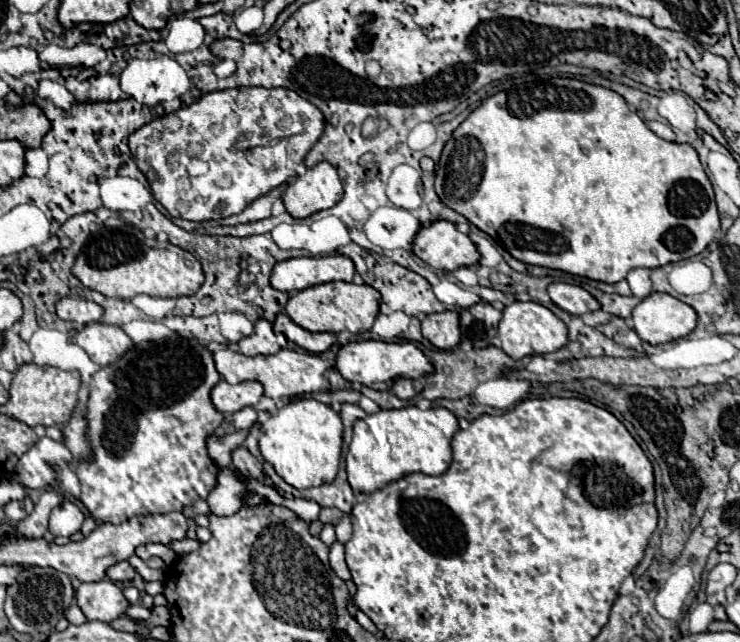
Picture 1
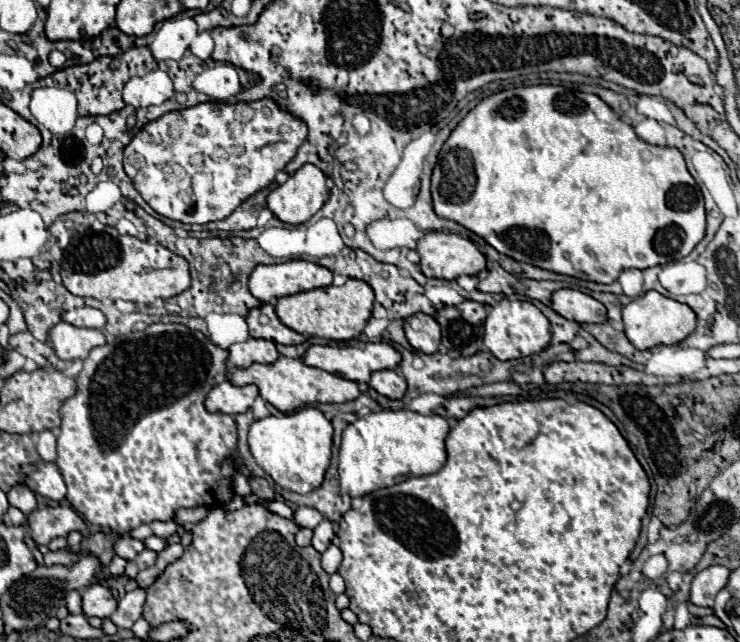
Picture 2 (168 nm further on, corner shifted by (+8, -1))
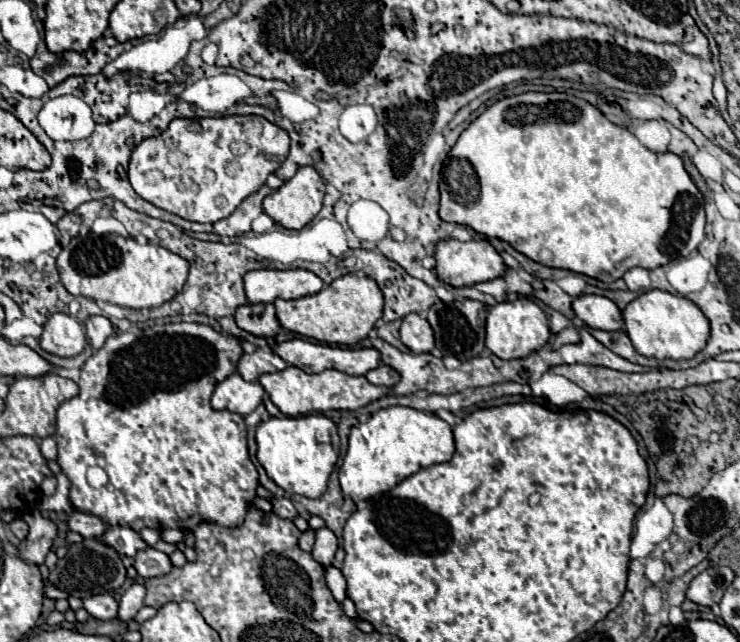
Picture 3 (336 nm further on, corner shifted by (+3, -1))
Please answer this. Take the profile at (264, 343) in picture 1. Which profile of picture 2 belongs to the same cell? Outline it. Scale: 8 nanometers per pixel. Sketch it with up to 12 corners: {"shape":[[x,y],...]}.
{"shape":[[249,338],[229,348],[229,364],[249,368],[279,358],[269,340]]}

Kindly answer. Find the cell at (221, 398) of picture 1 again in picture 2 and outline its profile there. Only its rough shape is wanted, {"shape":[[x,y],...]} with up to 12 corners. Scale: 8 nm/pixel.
{"shape":[[215,386],[207,398],[209,412],[241,414],[253,406],[255,386]]}

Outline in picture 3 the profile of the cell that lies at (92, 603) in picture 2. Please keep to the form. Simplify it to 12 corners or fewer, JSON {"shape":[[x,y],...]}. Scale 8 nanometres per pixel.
{"shape":[[110,594],[86,598],[84,608],[98,620],[116,618],[118,602]]}

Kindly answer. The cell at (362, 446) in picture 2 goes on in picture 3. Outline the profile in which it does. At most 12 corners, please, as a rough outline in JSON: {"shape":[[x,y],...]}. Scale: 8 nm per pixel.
{"shape":[[384,408],[352,428],[340,486],[354,502],[448,462],[448,422]]}

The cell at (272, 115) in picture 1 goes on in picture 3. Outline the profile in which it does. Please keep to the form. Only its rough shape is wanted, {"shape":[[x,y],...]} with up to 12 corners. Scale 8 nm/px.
{"shape":[[262,116],[174,118],[130,156],[136,194],[228,218],[290,152]]}

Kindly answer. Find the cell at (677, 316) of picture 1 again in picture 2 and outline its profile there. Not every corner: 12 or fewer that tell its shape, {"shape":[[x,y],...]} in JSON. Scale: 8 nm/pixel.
{"shape":[[655,290],[623,308],[637,350],[683,342],[697,314]]}

